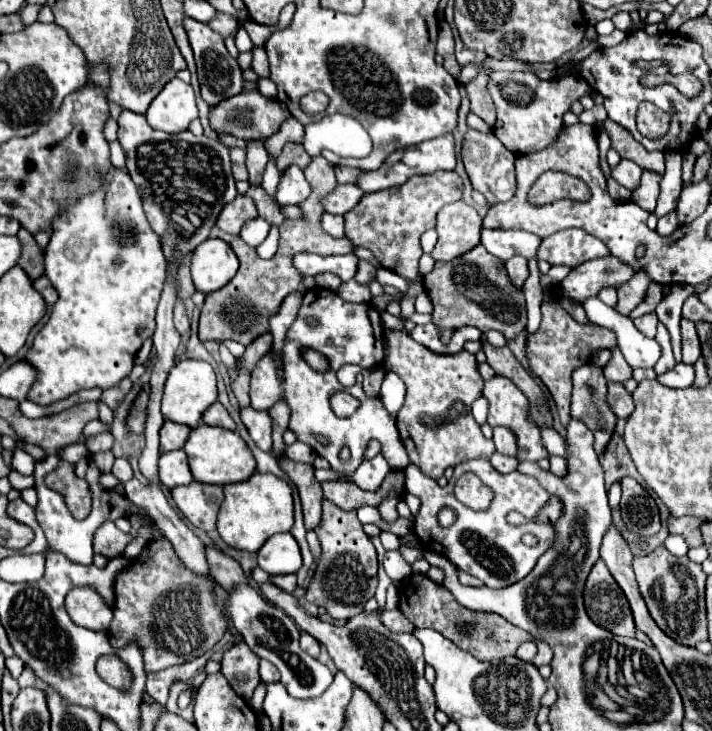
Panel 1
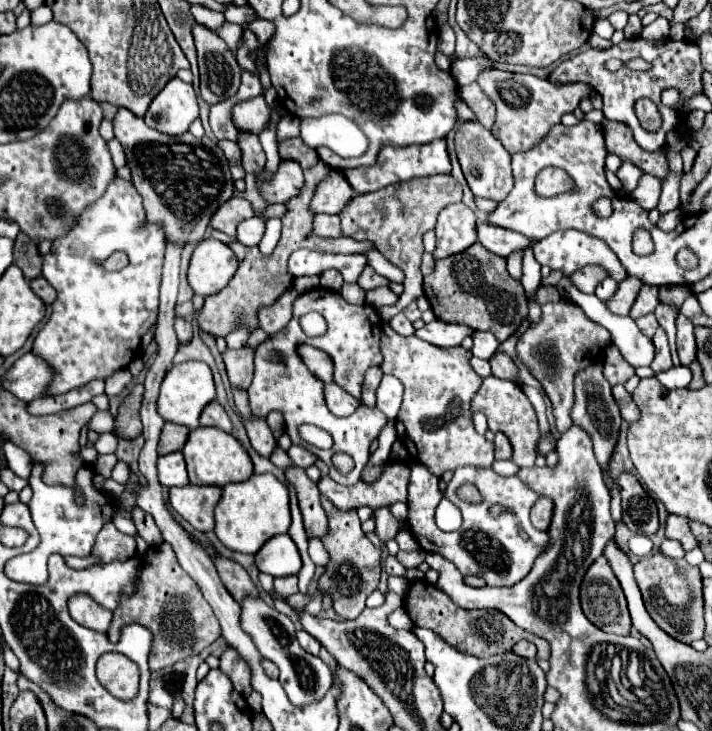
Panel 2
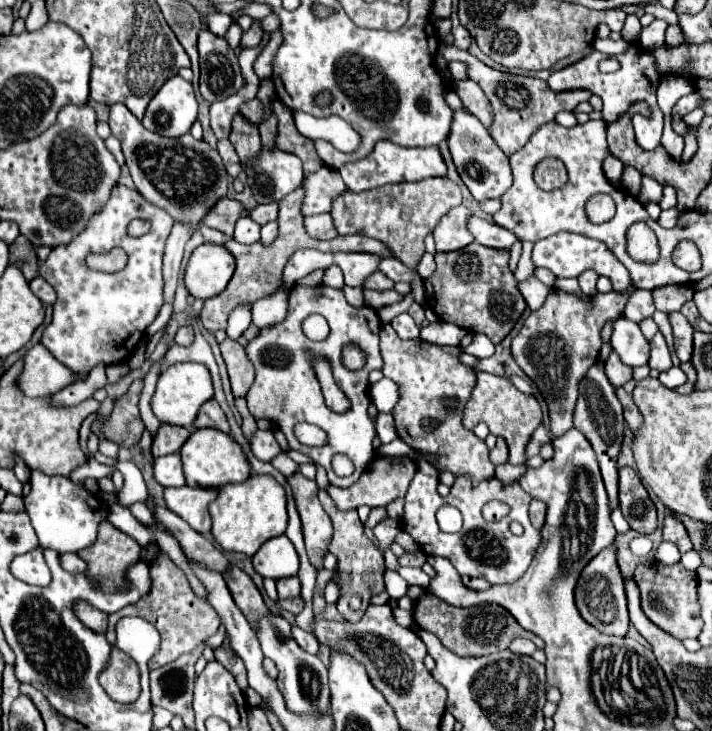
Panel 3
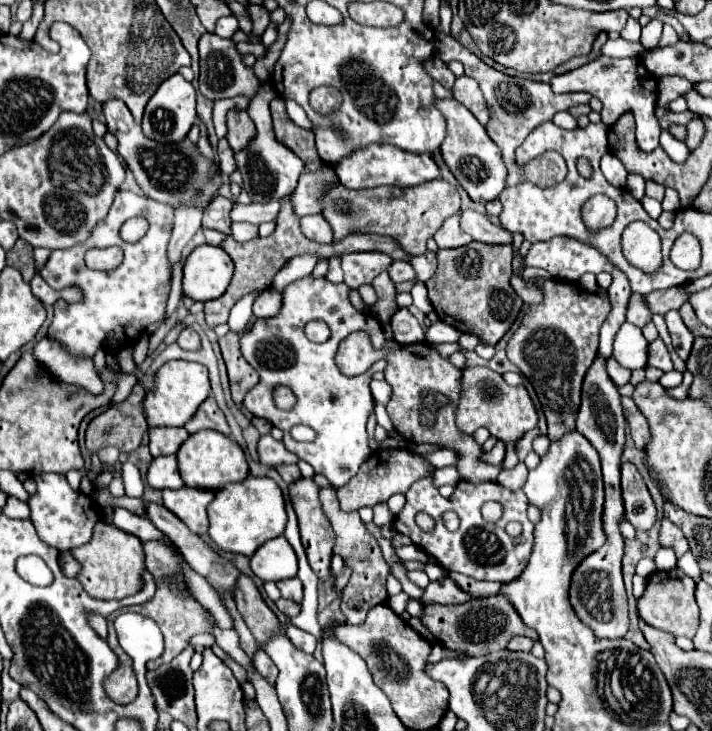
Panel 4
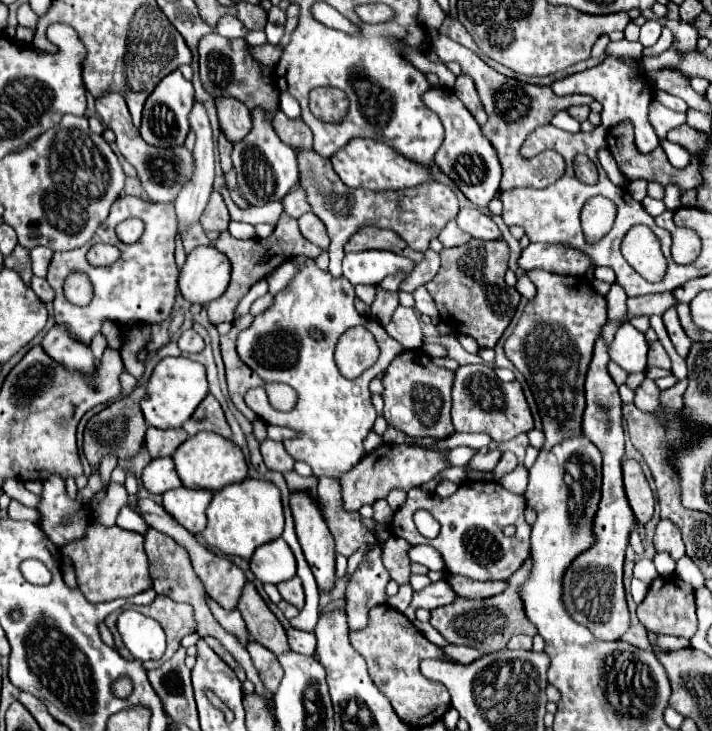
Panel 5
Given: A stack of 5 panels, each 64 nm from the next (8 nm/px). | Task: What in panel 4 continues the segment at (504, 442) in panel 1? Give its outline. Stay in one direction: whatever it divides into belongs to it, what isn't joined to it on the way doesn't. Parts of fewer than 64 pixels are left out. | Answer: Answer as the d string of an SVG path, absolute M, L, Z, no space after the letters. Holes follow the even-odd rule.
M496 442L496 446L490 452L482 454L482 460L488 462L488 464L492 464L492 466L500 466L500 462L504 458L504 450L506 450L506 446L502 442Z

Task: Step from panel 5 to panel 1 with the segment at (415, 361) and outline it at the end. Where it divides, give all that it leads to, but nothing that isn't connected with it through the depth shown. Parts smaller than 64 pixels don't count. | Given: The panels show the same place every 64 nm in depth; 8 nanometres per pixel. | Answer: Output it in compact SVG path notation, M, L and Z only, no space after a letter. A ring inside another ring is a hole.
M386 330L384 370L398 374L406 384L406 402L396 416L396 426L400 432L400 440L404 442L404 446L408 450L410 462L414 462L418 468L422 468L422 472L426 476L438 480L440 476L444 476L444 470L450 466L454 468L466 460L490 458L494 454L494 442L484 438L484 434L482 434L480 426L474 422L474 416L470 410L472 402L476 398L480 398L482 384L484 384L484 380L478 374L474 354L470 354L466 350L456 352L456 354L436 354L436 352L428 350L426 346L418 344L416 340L412 340L410 334Z

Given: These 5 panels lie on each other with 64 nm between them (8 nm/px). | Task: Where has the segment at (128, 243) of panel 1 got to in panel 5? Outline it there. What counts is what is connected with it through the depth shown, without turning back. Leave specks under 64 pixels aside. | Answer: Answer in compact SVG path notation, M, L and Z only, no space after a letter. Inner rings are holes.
M136 196L118 198L116 204L112 204L112 208L110 208L110 216L104 220L104 224L100 224L94 238L84 248L54 254L46 280L50 282L50 286L56 292L56 298L54 298L56 322L66 324L68 330L78 340L84 340L86 344L90 344L92 336L96 332L100 332L100 322L106 318L116 322L118 326L124 326L130 320L146 322L146 324L156 324L156 322L166 320L172 312L172 304L174 304L176 288L178 288L178 268L176 268L176 260L174 260L176 228L178 228L178 220L176 220L174 204L146 202L146 200L140 200ZM126 218L140 218L146 226L144 234L134 244L120 242L116 232L114 232L116 224L126 220ZM98 242L112 244L120 250L120 258L112 266L92 266L86 260L86 252L90 250L90 246L94 246ZM72 270L82 270L92 280L94 300L88 306L80 308L80 306L68 304L68 300L64 296L62 284L64 284L64 278Z

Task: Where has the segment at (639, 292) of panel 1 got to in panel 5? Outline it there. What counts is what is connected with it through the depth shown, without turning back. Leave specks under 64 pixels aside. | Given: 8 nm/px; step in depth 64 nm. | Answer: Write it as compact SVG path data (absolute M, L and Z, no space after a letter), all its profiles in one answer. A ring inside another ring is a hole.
M534 268L528 272L528 278L536 286L536 296L526 304L514 332L504 344L504 352L534 392L546 436L542 450L552 450L564 436L582 436L584 380L594 342L606 322L606 298L584 276L562 276Z

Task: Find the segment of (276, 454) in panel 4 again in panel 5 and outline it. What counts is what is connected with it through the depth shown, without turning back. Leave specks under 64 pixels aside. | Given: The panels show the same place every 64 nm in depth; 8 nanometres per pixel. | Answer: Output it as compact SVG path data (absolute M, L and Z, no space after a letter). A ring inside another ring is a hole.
M264 440L260 444L260 452L262 452L262 458L264 458L264 464L270 468L270 470L276 470L276 472L290 472L294 468L294 460L292 456L284 450L282 442L274 442L274 440Z

